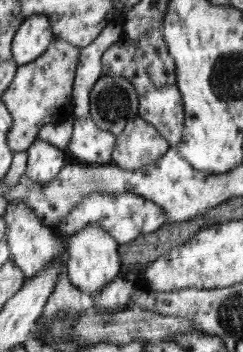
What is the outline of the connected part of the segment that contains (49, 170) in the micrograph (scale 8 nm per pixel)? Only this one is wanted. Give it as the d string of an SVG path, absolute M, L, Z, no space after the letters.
M41 136L31 148L26 151L28 161L26 176L38 184L47 184L62 172L65 155L58 146L51 142L43 141Z

